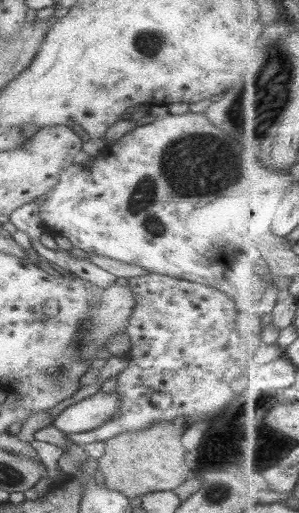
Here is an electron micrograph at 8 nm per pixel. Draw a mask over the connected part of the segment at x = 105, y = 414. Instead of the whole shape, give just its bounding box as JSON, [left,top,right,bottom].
[51,390,119,434]

